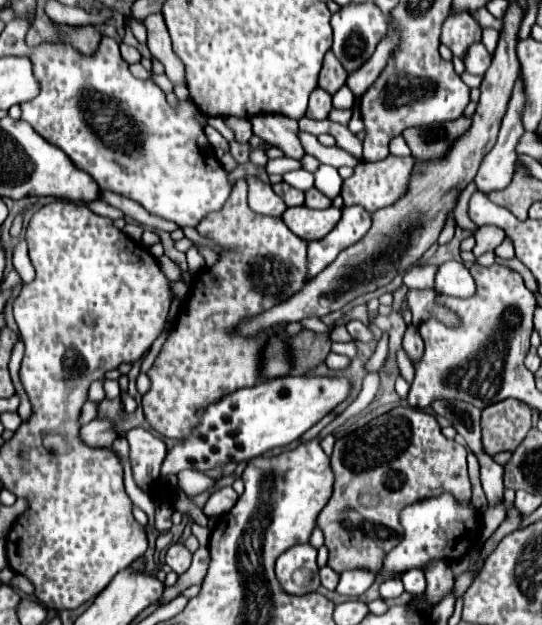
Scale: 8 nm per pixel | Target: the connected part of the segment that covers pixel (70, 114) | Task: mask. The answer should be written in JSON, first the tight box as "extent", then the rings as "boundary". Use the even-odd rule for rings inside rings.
{"extent":[22,35,230,227],"boundary":[[[102,35],[94,55],[86,57],[64,41],[44,41],[36,47],[28,47],[26,55],[34,63],[34,75],[42,85],[40,95],[22,103],[22,119],[34,127],[48,143],[62,149],[68,159],[84,173],[88,173],[100,187],[106,187],[122,197],[140,203],[156,217],[174,221],[178,225],[196,227],[200,217],[210,211],[218,211],[230,195],[230,183],[226,171],[208,149],[204,155],[196,141],[206,141],[202,125],[196,121],[198,109],[180,101],[178,109],[166,103],[166,95],[152,81],[140,81],[132,77],[128,63],[122,59],[118,41]]]}

